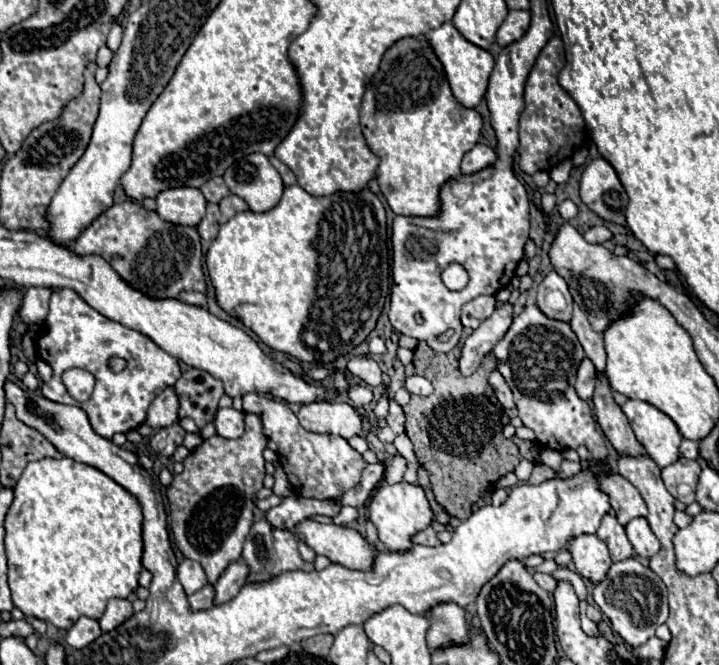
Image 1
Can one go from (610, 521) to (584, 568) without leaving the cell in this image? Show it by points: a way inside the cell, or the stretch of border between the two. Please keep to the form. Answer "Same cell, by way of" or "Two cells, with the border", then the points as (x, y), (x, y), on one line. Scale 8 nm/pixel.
Two cells, with the border (597, 533), (597, 536), (599, 536), (599, 538), (603, 540), (605, 544), (607, 544), (607, 548), (609, 549), (610, 557), (613, 562)

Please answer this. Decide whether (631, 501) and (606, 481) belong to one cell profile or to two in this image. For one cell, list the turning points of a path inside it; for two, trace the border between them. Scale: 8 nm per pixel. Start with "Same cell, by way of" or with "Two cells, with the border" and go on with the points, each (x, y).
Same cell, by way of (619, 497)

